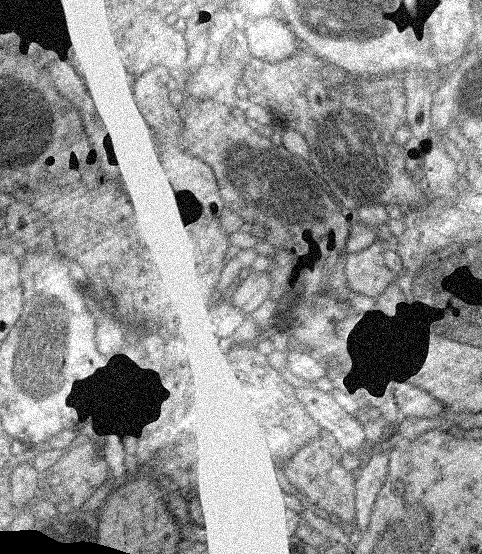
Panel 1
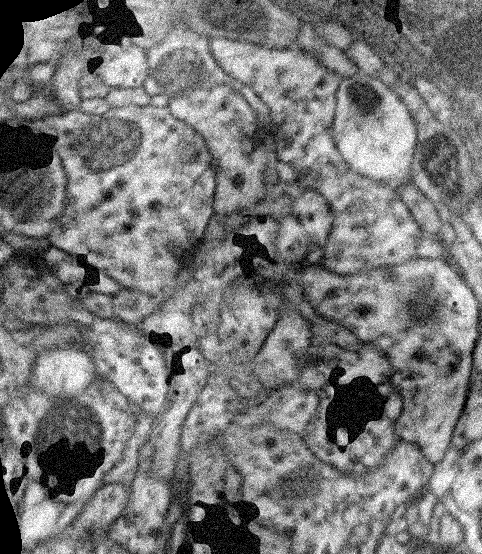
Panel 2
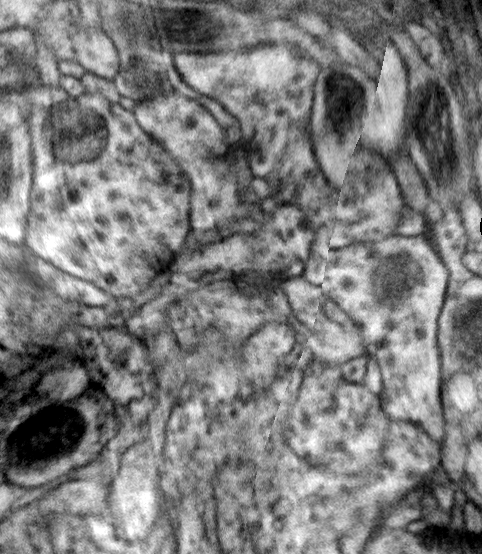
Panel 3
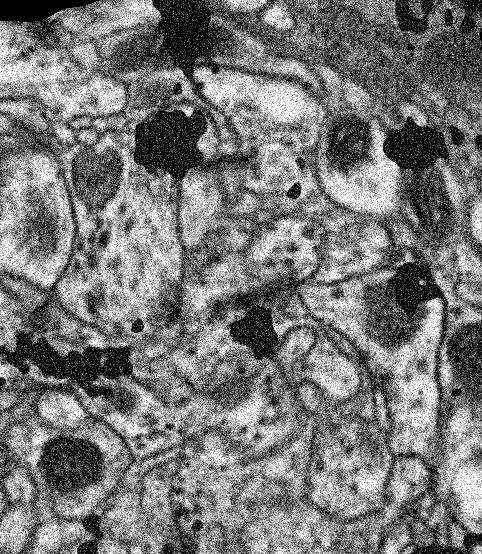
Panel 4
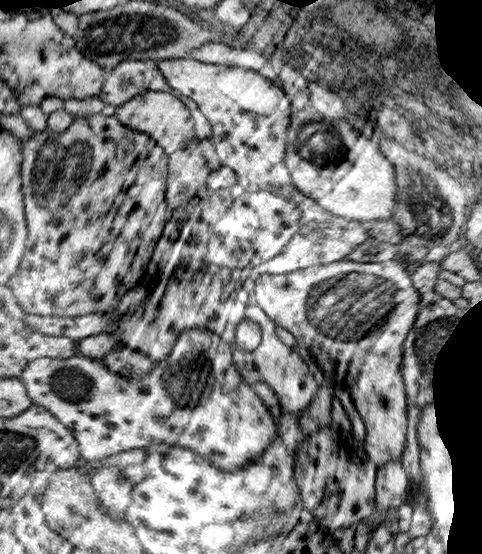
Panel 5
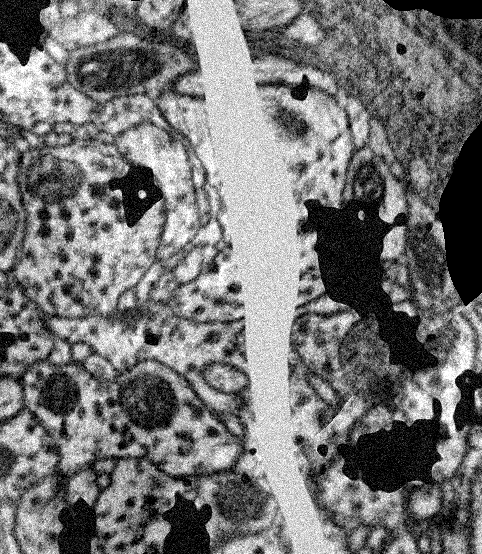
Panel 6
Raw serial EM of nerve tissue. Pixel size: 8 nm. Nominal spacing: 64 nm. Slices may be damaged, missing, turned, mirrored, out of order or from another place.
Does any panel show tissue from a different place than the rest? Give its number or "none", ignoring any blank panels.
1

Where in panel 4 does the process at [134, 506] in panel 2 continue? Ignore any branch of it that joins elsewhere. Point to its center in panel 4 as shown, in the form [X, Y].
[156, 491]

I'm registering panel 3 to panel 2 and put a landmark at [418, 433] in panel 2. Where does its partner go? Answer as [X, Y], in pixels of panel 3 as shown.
[406, 407]

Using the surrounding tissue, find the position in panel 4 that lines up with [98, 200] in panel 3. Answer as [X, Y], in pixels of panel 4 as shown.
[119, 237]

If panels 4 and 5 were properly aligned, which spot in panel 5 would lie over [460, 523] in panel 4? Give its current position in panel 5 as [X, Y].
[436, 531]

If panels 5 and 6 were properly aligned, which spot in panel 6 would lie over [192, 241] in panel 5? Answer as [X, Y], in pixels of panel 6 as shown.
[167, 294]

